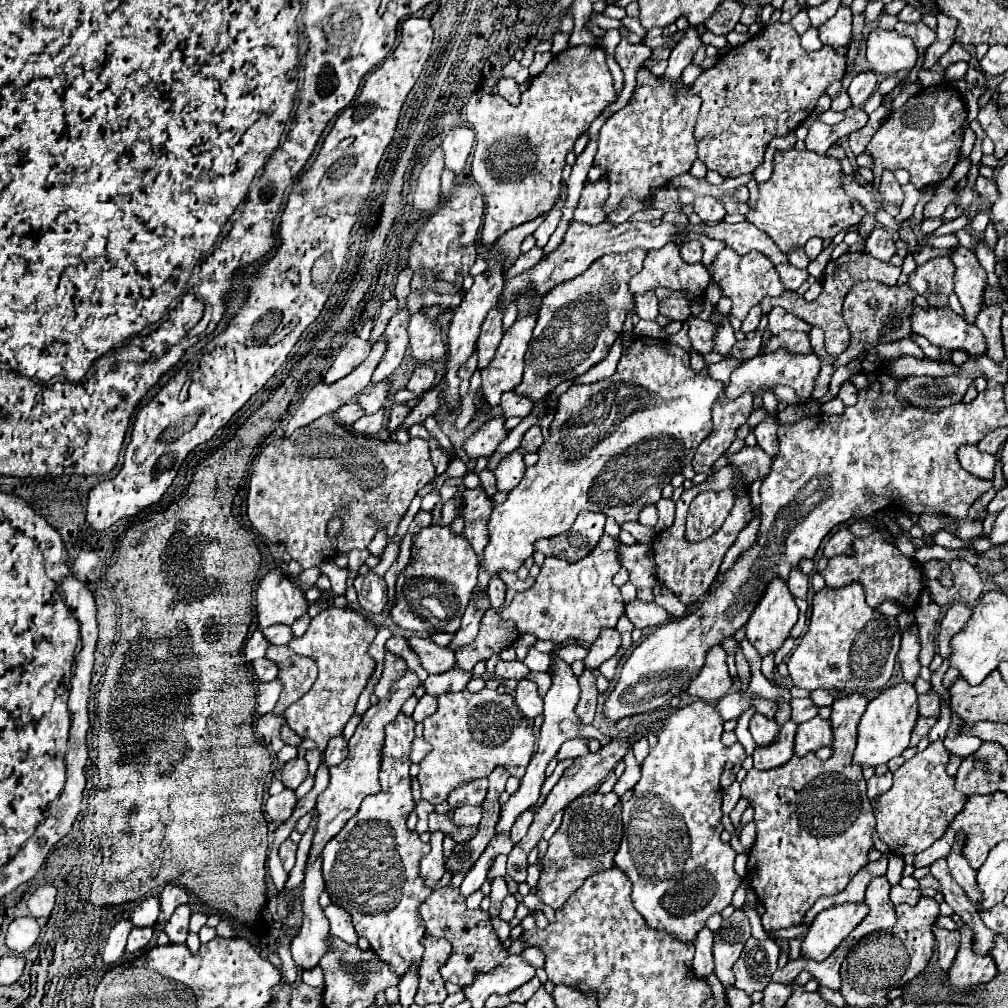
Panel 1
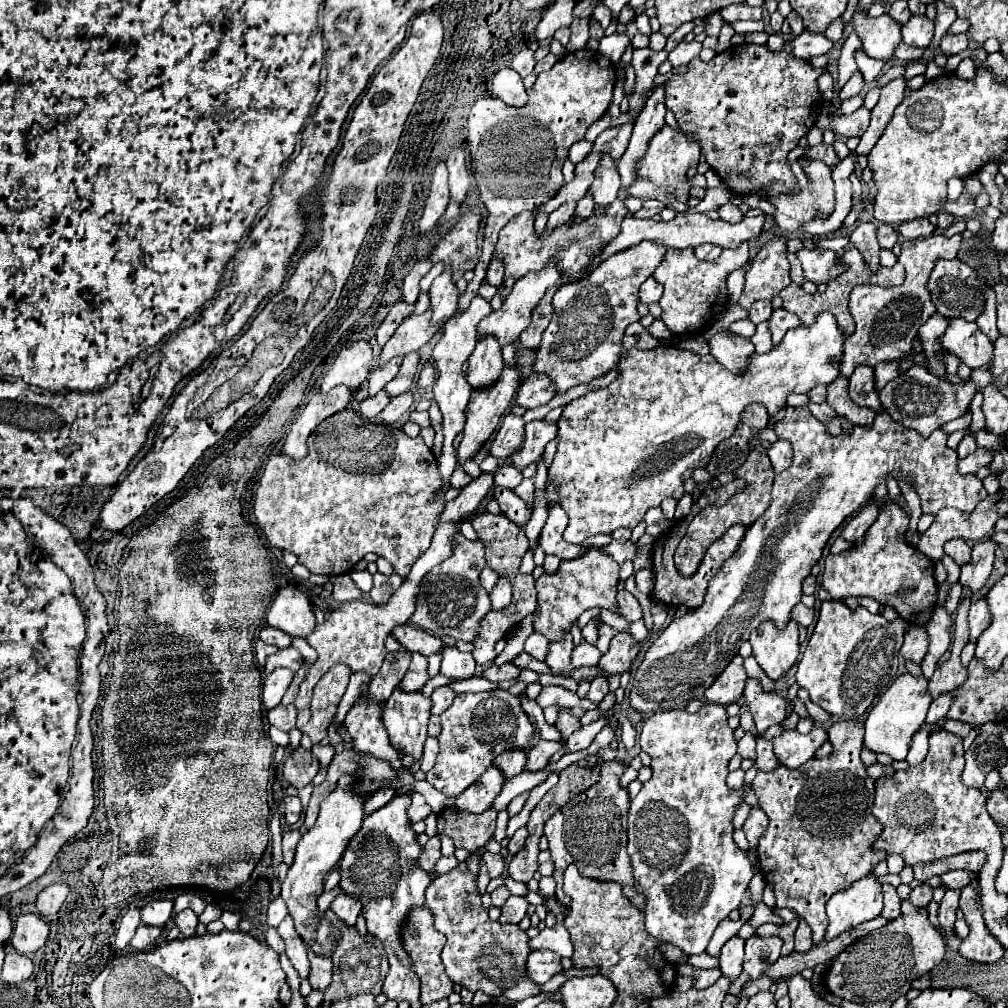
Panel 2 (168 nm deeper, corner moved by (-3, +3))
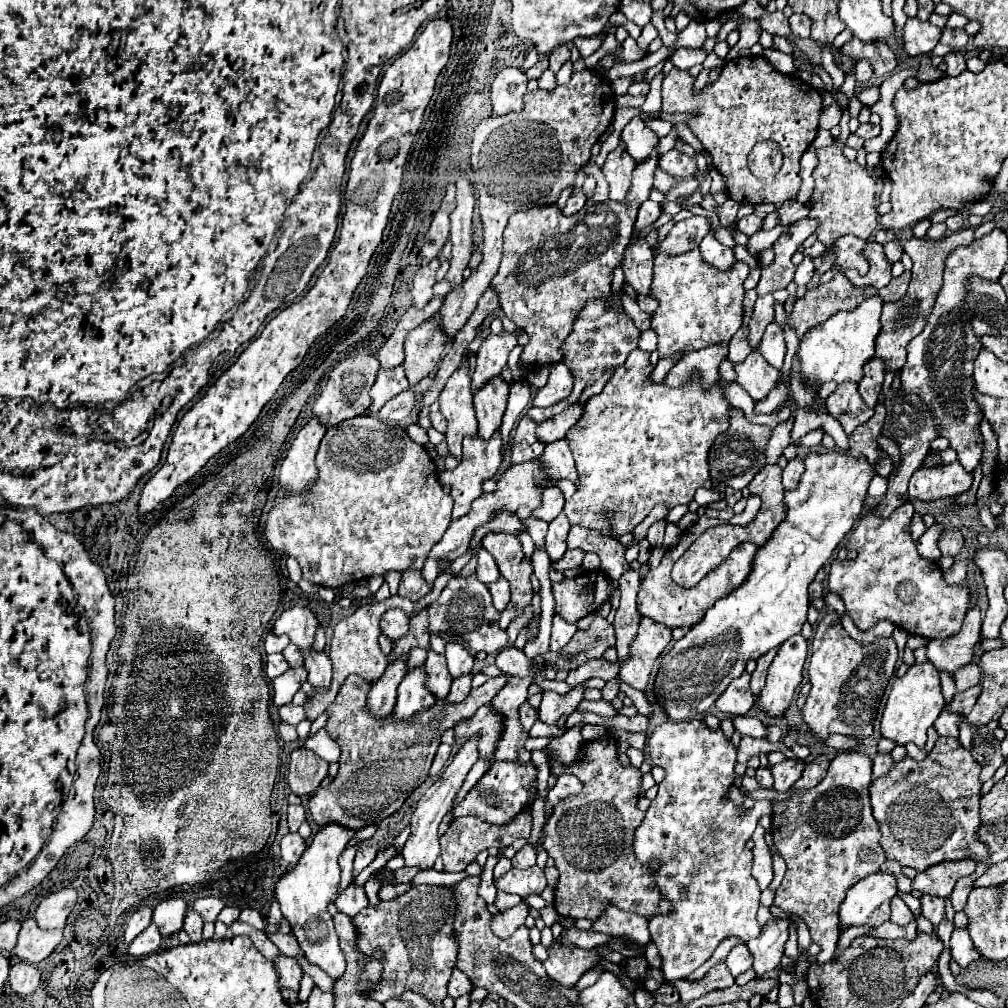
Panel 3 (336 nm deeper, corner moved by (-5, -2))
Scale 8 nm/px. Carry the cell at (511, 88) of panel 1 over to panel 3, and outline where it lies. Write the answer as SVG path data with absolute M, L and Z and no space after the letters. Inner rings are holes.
M504 68L498 72L492 84L492 110L496 116L522 110L522 96L526 92L528 78L518 68Z

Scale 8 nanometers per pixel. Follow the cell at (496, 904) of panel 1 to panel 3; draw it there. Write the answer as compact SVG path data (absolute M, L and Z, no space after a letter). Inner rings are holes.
M498 892L498 894L496 894L496 900L494 900L494 906L502 912L502 910L508 910L508 908L512 908L512 906L520 904L520 902L522 902L522 898L520 898L520 896L506 894L506 892Z

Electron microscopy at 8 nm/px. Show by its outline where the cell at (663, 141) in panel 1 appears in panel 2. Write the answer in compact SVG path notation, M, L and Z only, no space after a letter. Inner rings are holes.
M664 123L664 127L650 139L648 151L644 153L644 157L636 161L636 173L642 179L654 183L656 187L672 187L680 181L686 181L686 171L700 163L700 153L702 153L702 147L698 139L694 139L692 135L686 135L682 129L674 129Z

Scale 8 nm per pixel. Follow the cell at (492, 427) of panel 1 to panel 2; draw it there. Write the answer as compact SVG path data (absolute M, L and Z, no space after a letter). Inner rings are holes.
M508 413L504 415L504 423L500 425L494 441L490 443L490 455L506 459L508 455L512 455L512 451L516 451L516 447L520 447L522 441L524 441L524 421L522 417Z

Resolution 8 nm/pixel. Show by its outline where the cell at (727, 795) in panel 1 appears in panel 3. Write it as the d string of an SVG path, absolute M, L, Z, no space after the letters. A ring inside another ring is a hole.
M758 824L754 836L754 866L752 866L752 876L758 880L760 890L766 890L774 878L774 870L772 870L772 856L770 850L764 842L764 828Z

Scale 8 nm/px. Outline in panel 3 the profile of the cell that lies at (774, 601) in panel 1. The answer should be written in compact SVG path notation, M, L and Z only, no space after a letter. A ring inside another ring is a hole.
M802 634L788 638L774 662L768 668L766 686L756 696L756 708L766 716L784 716L792 704L794 692L802 682L802 668L806 660L806 640Z

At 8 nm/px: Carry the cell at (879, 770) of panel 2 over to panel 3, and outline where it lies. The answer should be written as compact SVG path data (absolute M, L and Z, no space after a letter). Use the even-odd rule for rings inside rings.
M876 754L876 758L874 758L874 766L872 766L872 776L878 778L878 776L886 774L886 772L890 770L892 764L894 764L894 760L892 760L890 754Z

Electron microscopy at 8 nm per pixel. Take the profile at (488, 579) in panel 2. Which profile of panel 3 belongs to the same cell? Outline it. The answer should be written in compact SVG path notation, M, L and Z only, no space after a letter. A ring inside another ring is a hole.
M482 546L478 548L478 568L476 568L476 576L484 582L484 584L490 584L494 580L500 578L500 572L496 568L496 562L494 558L490 556L488 550L484 550Z

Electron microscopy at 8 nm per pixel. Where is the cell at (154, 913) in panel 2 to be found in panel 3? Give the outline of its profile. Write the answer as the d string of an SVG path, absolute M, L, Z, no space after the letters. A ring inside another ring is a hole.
M168 898L154 908L152 922L158 926L162 936L172 936L182 930L186 910L188 910L188 906L182 898Z

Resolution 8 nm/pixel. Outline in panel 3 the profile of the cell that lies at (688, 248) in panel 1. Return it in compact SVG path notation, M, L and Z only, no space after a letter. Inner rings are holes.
M708 234L708 236L702 240L700 252L702 252L702 258L704 258L708 264L712 264L714 268L724 270L724 272L730 270L730 268L734 266L734 262L736 262L732 248L722 246L712 234Z

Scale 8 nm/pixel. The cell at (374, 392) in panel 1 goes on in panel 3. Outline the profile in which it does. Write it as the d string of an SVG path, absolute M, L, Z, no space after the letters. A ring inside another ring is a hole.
M432 316L424 320L418 328L410 330L404 342L406 350L406 378L410 386L418 384L422 378L426 378L442 358L442 352L446 348L446 334L440 326L440 316Z

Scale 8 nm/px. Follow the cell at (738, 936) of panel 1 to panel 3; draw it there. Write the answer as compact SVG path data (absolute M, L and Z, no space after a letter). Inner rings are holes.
M746 944L734 946L734 948L730 950L728 958L726 958L726 966L730 968L730 972L732 972L734 978L740 976L742 972L746 972L748 968L752 968L752 962L754 962L754 960L752 960L752 954L750 954L750 950L748 950Z

